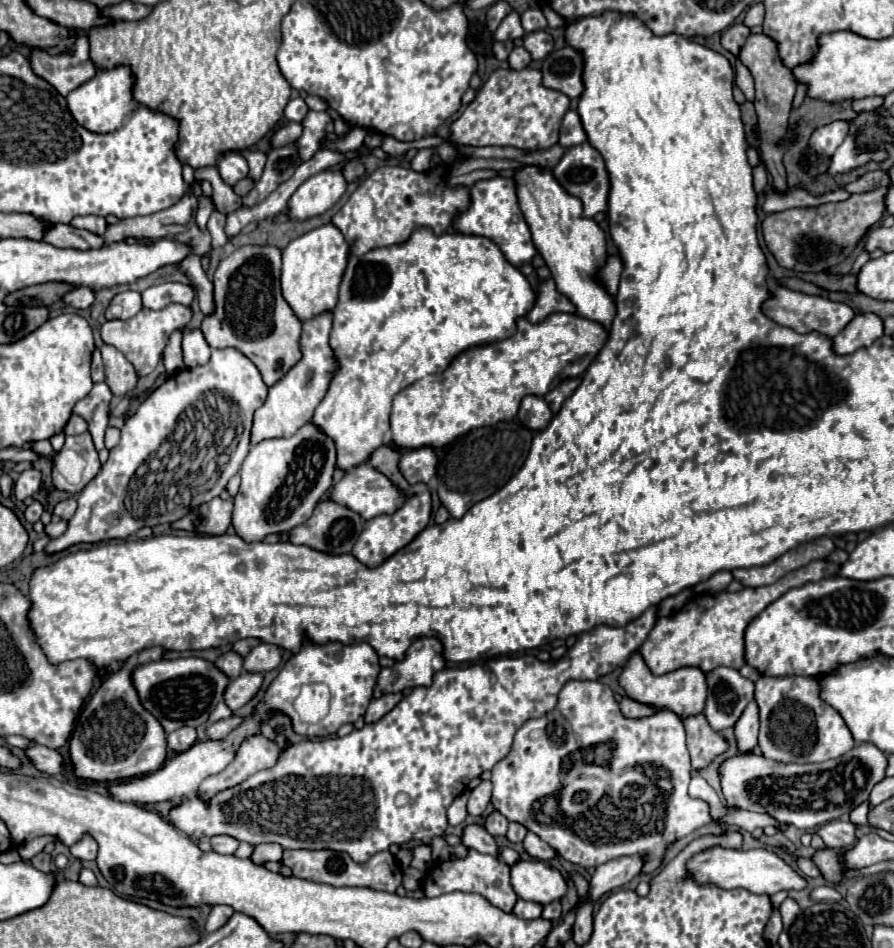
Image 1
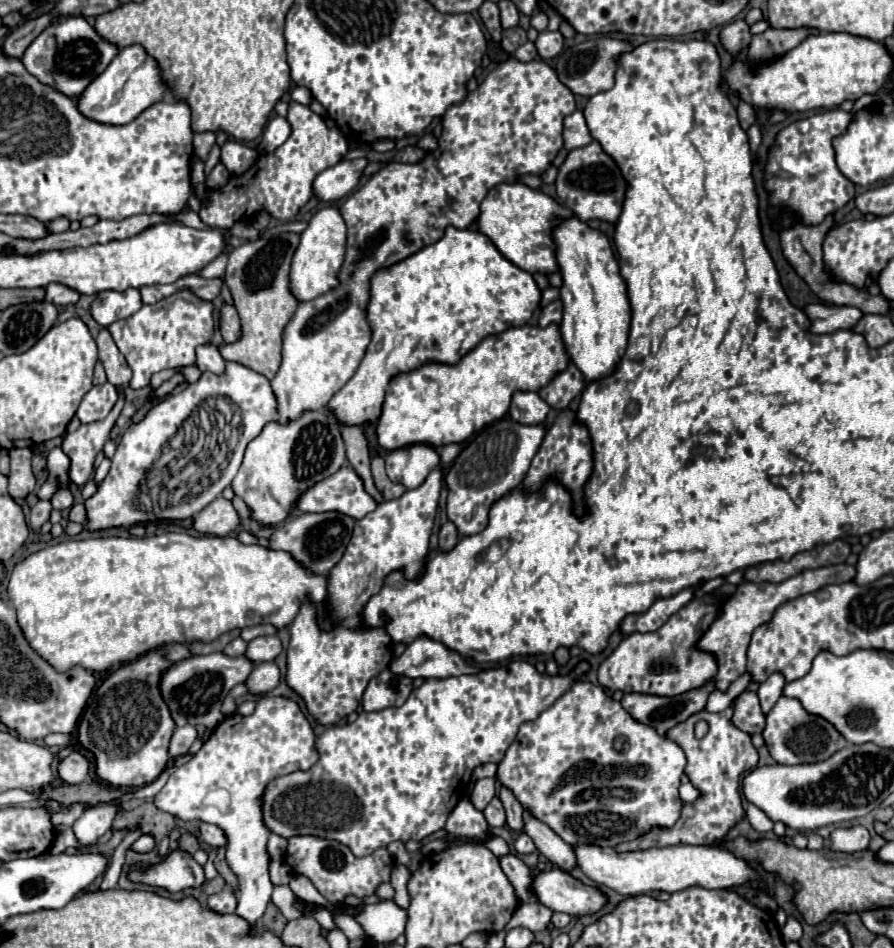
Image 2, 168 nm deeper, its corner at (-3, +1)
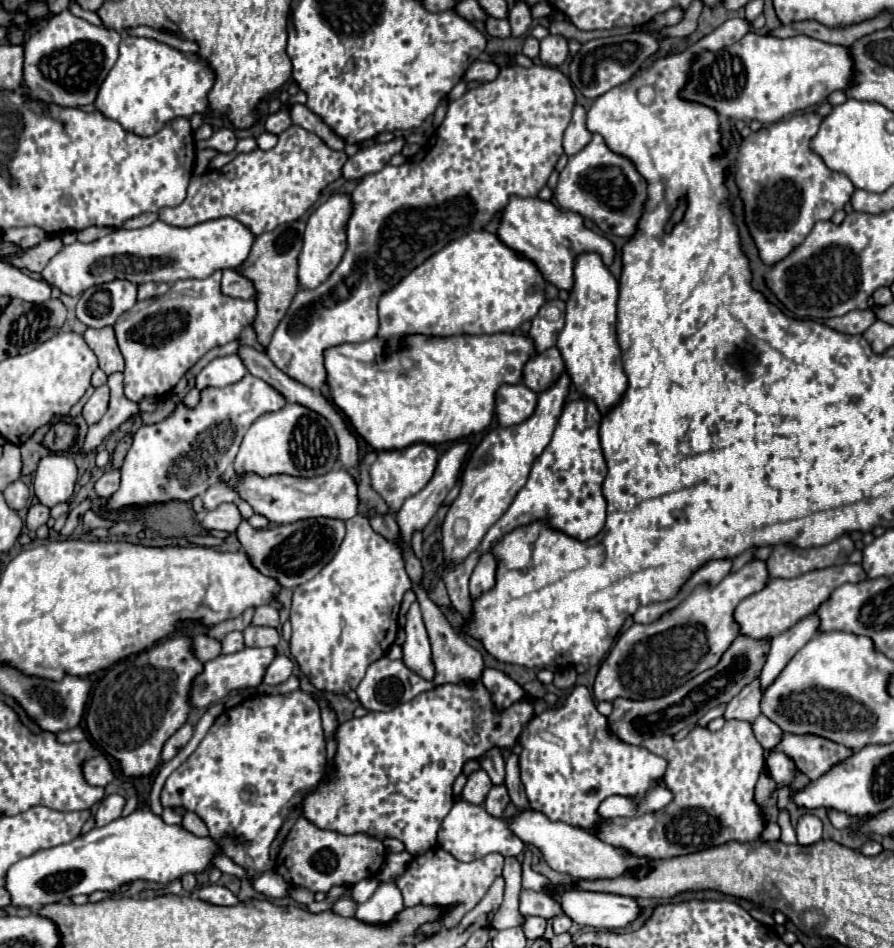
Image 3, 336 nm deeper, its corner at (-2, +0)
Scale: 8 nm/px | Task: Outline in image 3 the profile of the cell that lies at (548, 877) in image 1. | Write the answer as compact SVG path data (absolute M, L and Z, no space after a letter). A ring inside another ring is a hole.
M567 890L561 894L561 906L573 922L597 930L627 928L641 914L635 898L605 892Z

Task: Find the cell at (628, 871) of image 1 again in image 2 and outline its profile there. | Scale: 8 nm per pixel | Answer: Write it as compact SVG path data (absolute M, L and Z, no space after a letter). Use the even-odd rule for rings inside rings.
M726 709L722 713L700 711L688 717L688 721L682 721L680 725L668 731L668 737L674 739L684 749L688 759L686 775L702 791L702 797L694 803L694 807L684 805L682 817L678 819L674 829L652 829L650 833L630 843L618 845L616 847L618 853L642 851L650 847L670 847L670 845L708 845L724 837L742 819L744 811L742 811L742 799L740 799L740 779L746 771L756 767L758 751L752 745L750 735L736 729L730 723L730 717L732 717L732 709ZM700 719L706 719L710 725L710 731L706 733L704 739L694 737L694 725Z

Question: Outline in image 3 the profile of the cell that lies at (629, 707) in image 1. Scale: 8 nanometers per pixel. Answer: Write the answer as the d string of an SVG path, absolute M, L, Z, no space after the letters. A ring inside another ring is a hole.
M737 638L723 654L723 658L717 662L717 666L691 678L671 694L653 700L625 700L625 698L613 700L613 712L607 718L609 730L621 742L635 746L653 736L663 736L663 734L679 732L683 728L691 728L711 708L727 704L731 698L739 694L739 690L743 690L743 686L759 678L763 670L763 662L767 660L769 646L771 642L751 642L751 638Z

